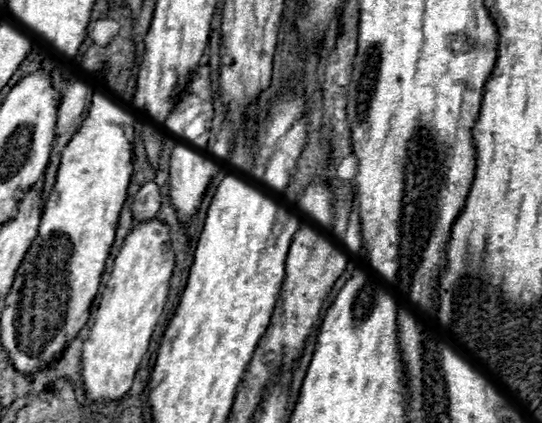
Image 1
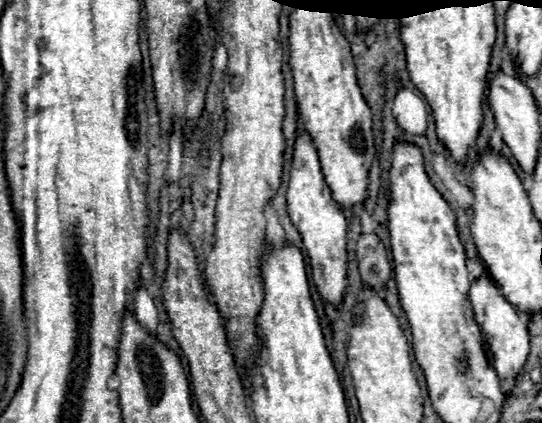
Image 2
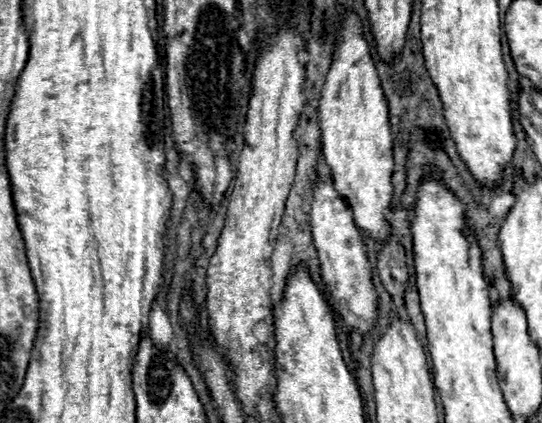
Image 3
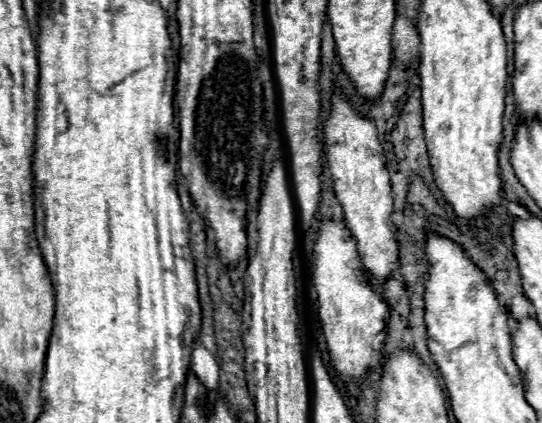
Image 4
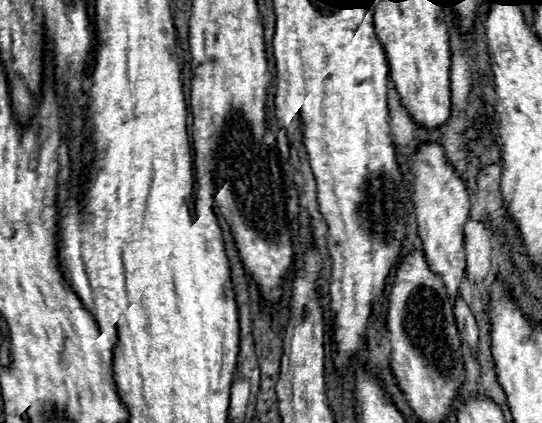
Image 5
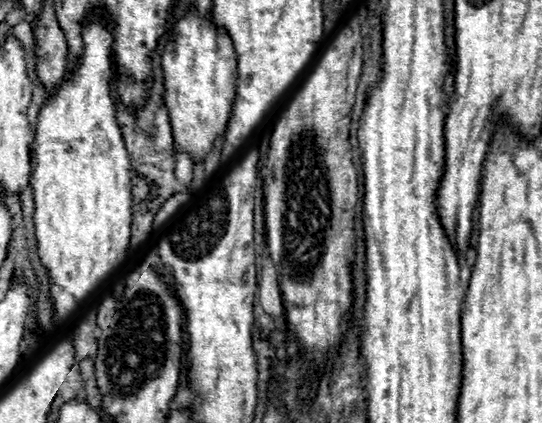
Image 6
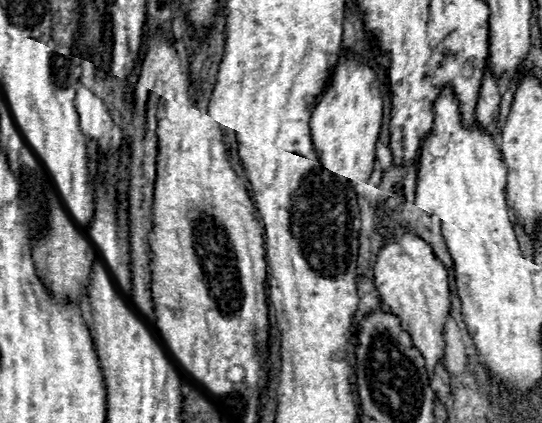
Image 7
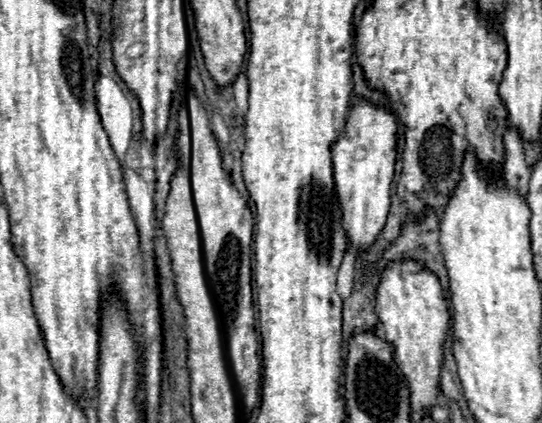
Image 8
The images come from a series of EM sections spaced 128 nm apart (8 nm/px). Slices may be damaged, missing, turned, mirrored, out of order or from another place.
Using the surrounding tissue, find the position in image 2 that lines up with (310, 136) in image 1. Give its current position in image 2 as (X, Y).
(182, 140)

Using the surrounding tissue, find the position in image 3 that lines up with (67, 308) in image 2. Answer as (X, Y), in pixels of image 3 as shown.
(83, 287)

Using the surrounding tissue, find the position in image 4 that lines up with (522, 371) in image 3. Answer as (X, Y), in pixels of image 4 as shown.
(536, 345)

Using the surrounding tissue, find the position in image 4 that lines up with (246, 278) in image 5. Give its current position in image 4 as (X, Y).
(204, 281)

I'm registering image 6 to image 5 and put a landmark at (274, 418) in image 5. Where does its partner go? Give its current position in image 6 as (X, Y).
(309, 421)

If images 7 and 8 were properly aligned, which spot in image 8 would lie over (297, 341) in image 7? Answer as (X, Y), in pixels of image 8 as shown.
(283, 338)

